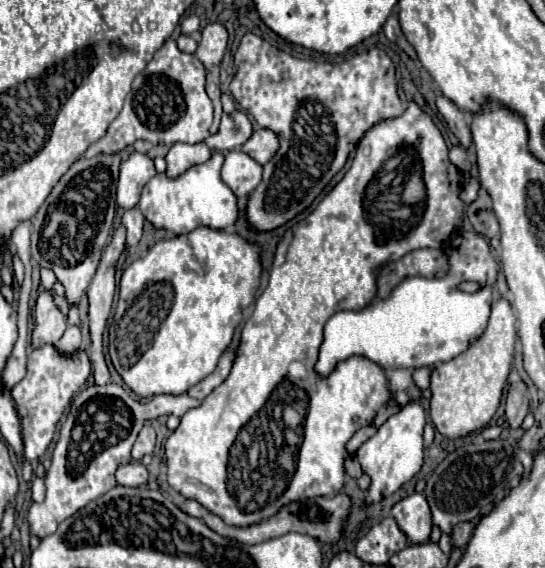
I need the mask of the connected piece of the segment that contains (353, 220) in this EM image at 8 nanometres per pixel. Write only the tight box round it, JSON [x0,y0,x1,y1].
[168,102,464,526]

